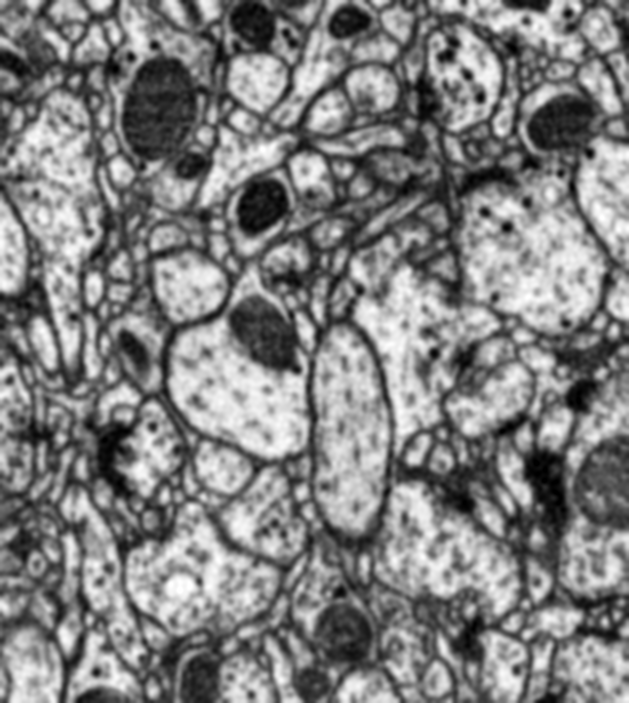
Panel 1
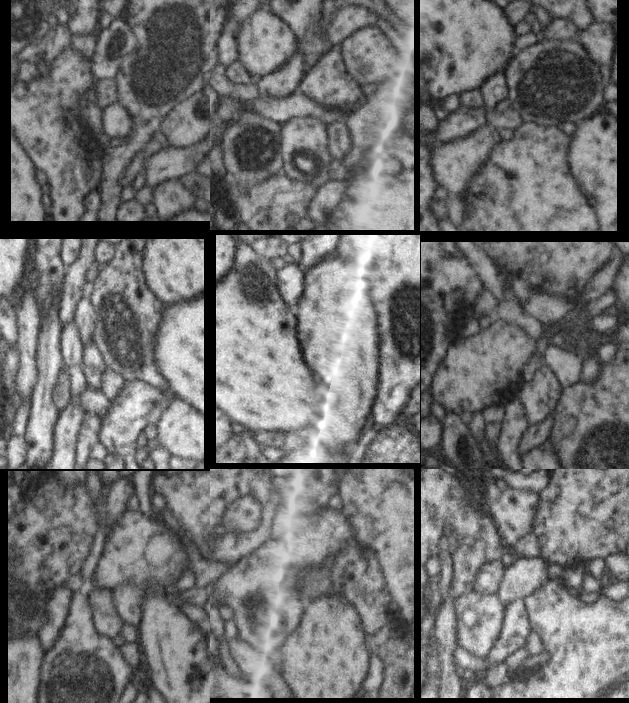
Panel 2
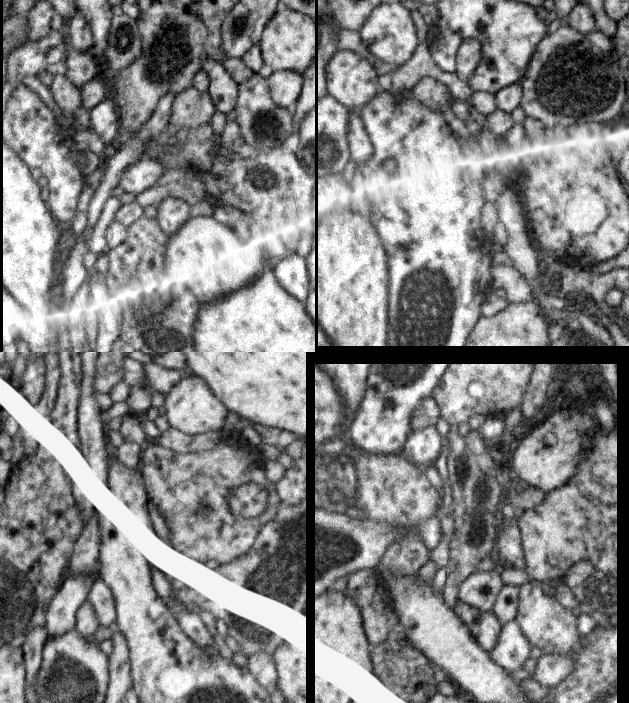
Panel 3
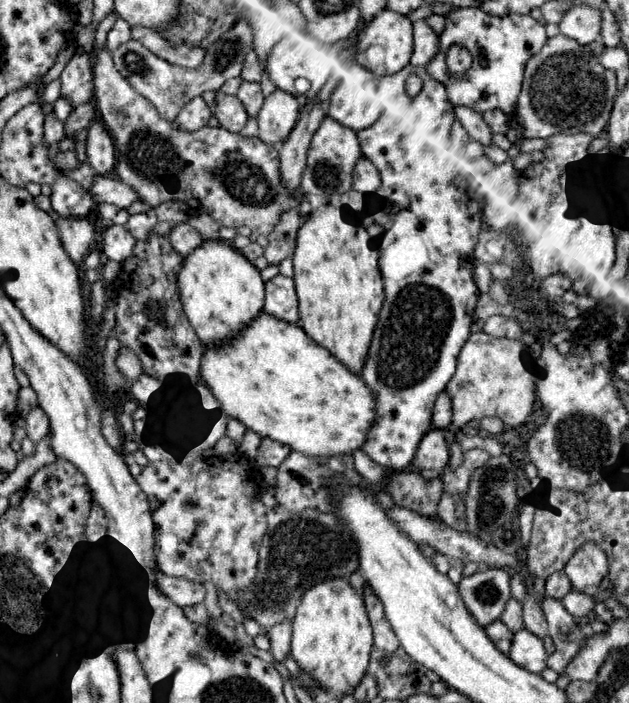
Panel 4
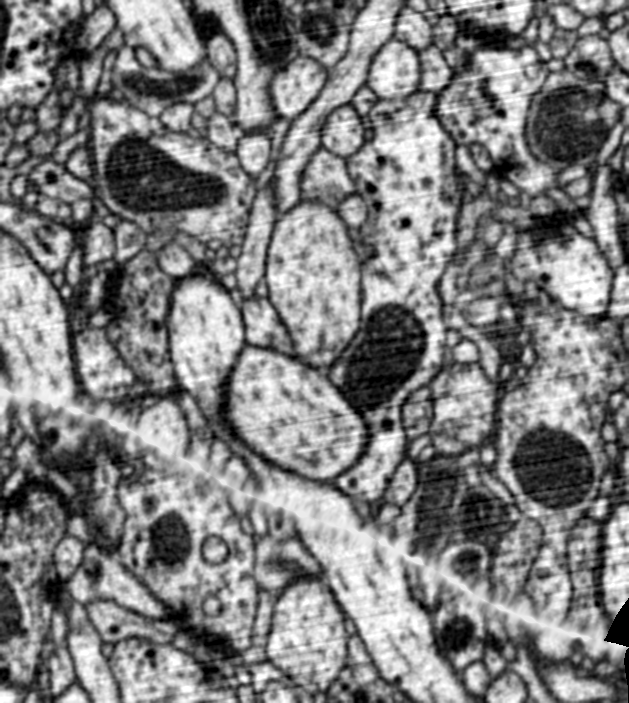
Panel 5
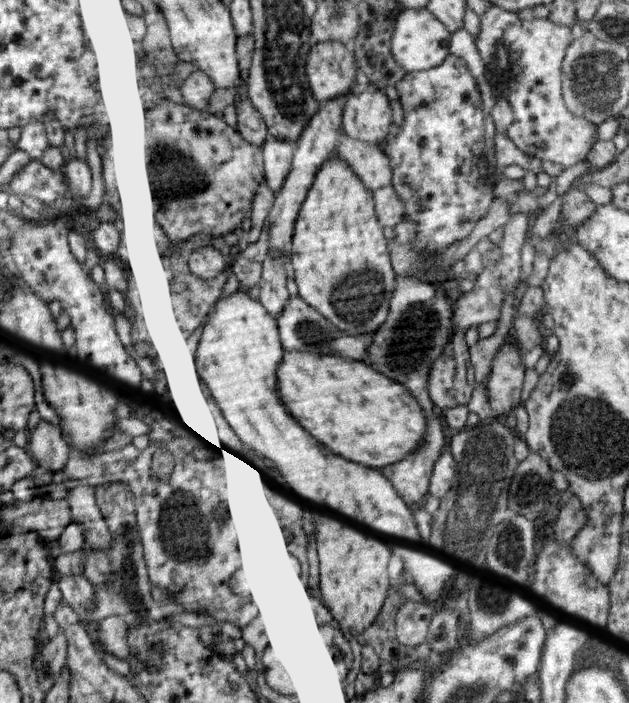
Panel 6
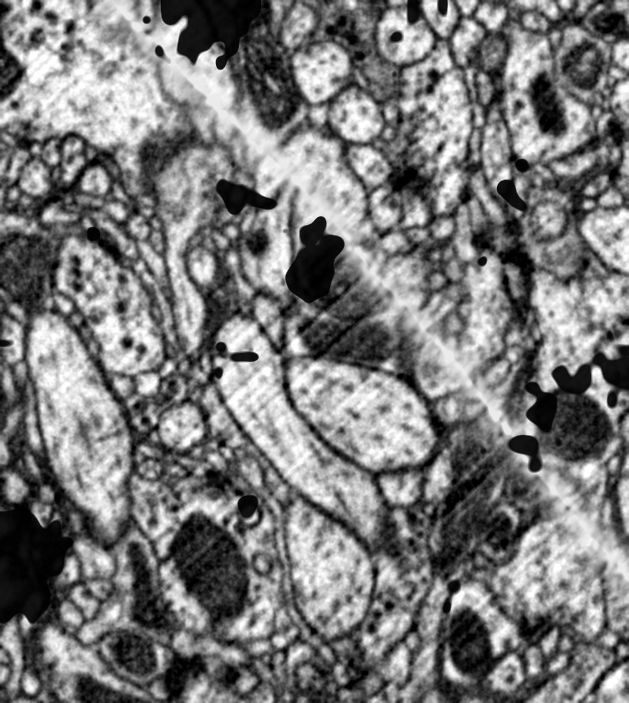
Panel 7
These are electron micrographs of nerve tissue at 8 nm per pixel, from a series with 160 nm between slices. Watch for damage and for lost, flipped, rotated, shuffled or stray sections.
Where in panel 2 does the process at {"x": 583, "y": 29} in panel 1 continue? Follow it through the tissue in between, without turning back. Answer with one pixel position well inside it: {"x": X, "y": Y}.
{"x": 604, "y": 4}

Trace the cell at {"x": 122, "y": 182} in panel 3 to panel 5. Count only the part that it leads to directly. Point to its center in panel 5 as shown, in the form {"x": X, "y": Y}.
{"x": 52, "y": 181}

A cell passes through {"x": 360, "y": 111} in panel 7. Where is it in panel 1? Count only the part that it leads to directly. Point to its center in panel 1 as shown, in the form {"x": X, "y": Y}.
{"x": 330, "y": 112}

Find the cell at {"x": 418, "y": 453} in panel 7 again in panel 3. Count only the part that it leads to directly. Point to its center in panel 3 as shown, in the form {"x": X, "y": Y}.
{"x": 258, "y": 345}

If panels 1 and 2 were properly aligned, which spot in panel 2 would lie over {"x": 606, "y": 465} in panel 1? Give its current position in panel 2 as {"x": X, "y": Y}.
{"x": 589, "y": 440}

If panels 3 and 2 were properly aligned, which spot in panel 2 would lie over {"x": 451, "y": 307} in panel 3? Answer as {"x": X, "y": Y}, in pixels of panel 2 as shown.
{"x": 438, "y": 324}

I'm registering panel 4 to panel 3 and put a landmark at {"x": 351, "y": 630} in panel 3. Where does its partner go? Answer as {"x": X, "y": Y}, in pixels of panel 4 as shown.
{"x": 355, "y": 634}

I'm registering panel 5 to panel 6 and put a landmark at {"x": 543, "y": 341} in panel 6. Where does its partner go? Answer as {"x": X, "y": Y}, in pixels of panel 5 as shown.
{"x": 510, "y": 368}

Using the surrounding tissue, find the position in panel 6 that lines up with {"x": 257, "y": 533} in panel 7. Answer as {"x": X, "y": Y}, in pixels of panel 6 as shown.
{"x": 278, "y": 504}

